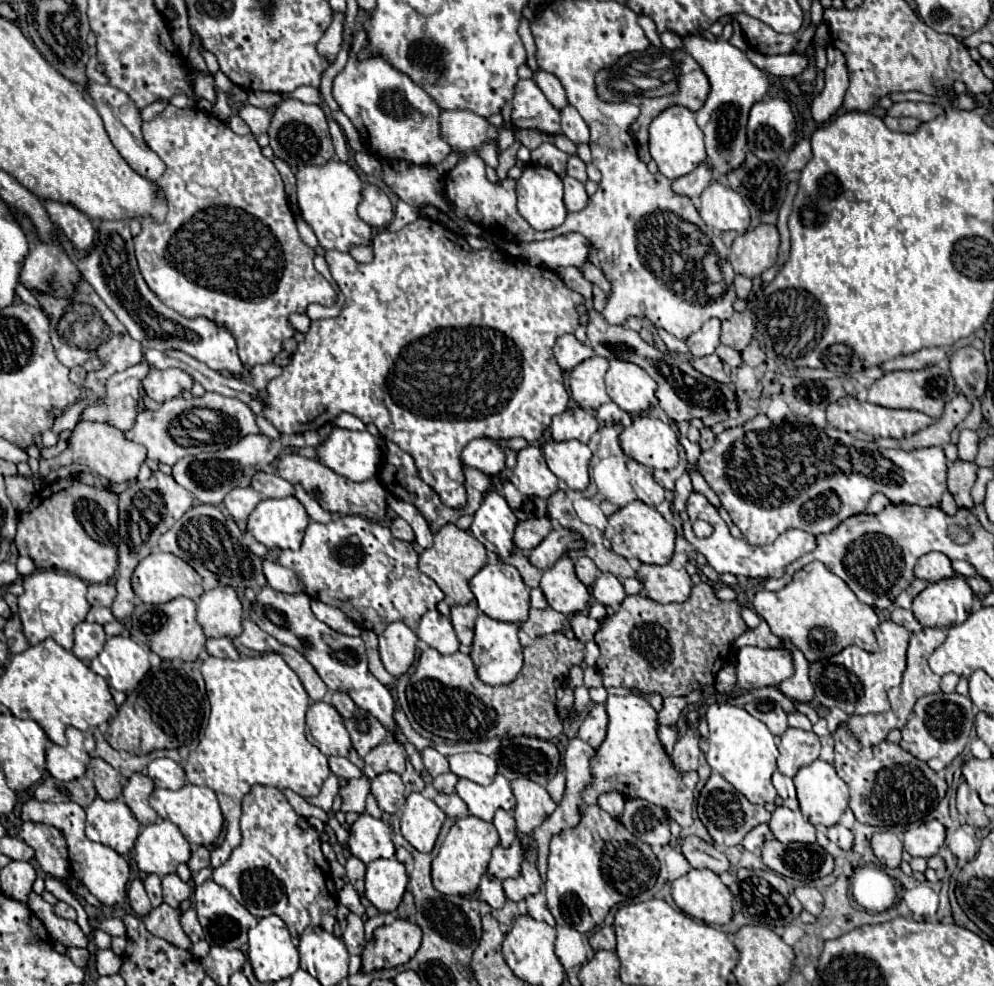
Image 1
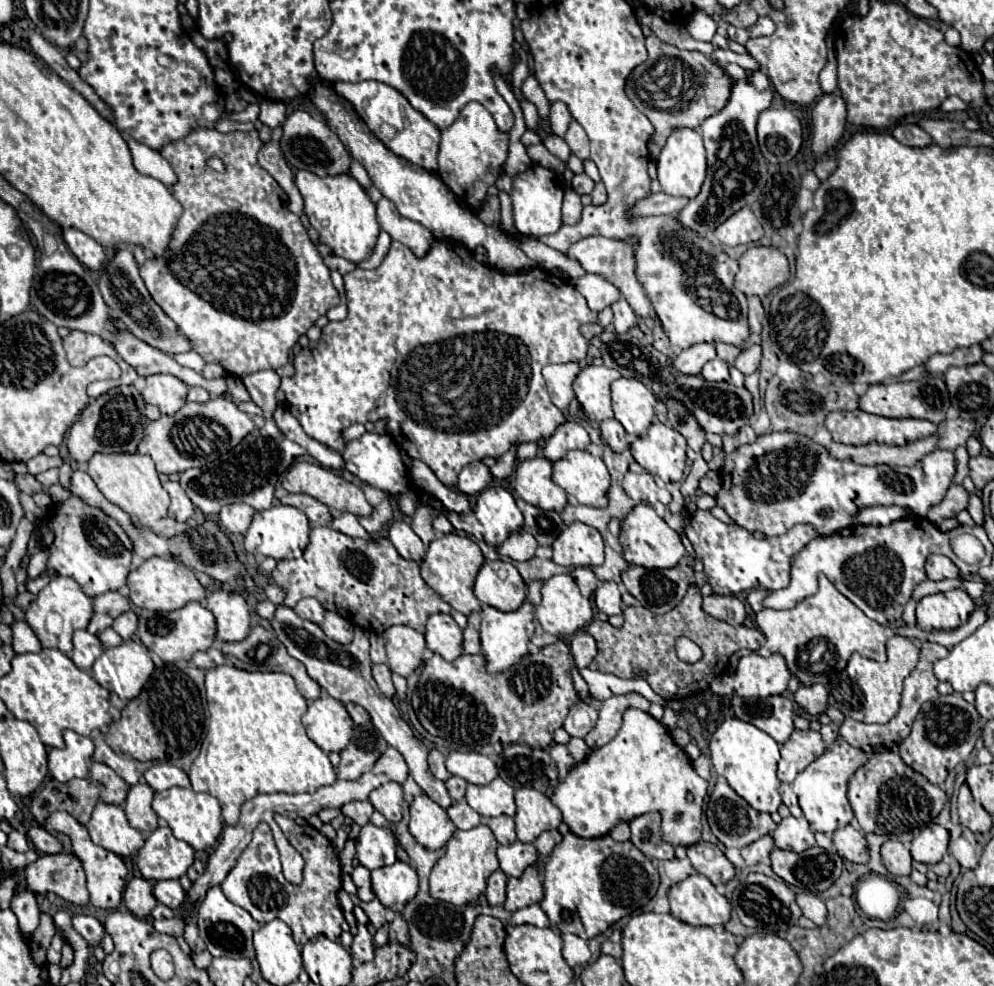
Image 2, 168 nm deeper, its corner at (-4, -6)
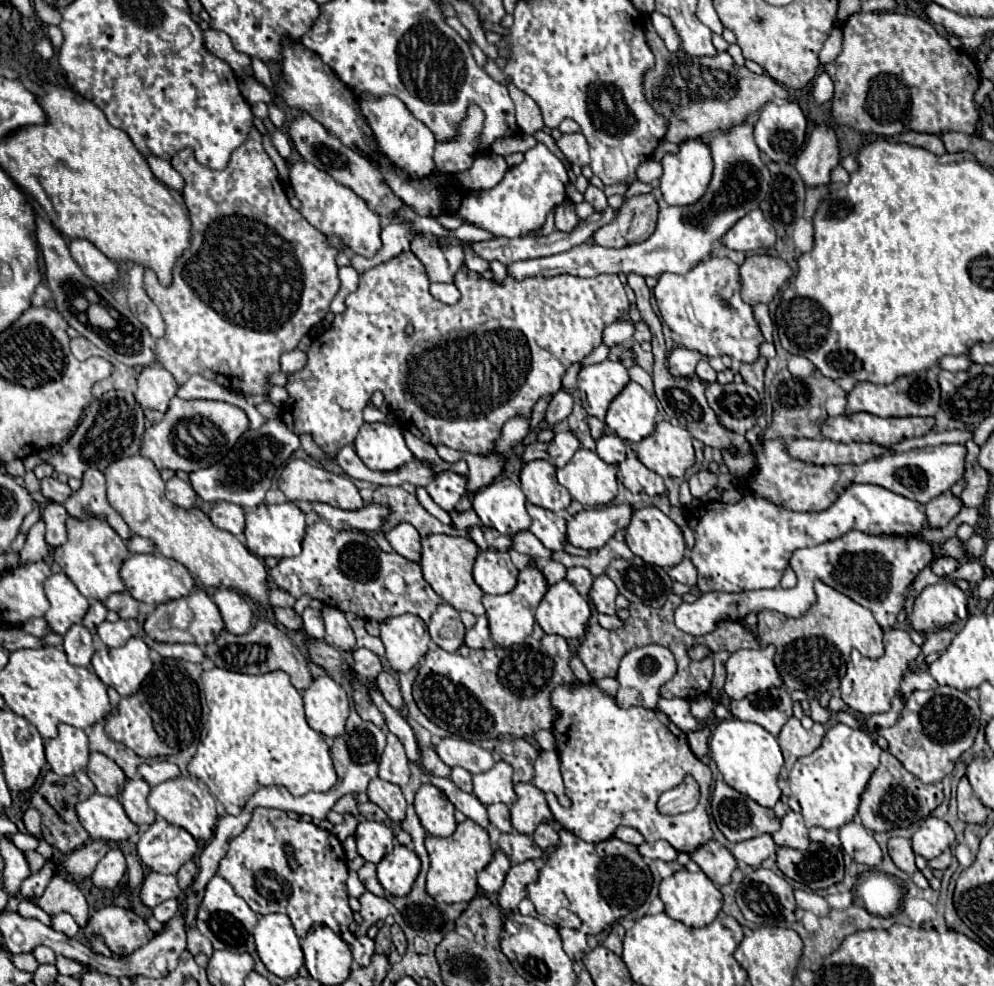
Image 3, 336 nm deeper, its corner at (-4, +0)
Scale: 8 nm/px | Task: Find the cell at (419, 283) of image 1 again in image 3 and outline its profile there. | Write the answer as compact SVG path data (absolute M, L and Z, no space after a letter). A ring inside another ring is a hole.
M402 251L398 257L360 275L358 289L346 297L346 311L336 315L332 325L312 341L306 353L306 367L294 373L286 383L290 397L282 407L280 417L296 435L310 433L326 453L334 455L336 449L354 441L360 429L364 407L374 391L382 391L386 403L400 419L400 425L418 439L434 447L446 445L450 449L476 455L494 451L504 423L514 417L530 417L532 407L540 397L554 395L560 389L564 371L598 347L602 343L604 327L614 323L622 311L628 311L630 305L618 275L598 275L592 279L556 275L528 277L522 281L508 275L502 283L496 283L462 265L456 273L456 287L462 293L456 305L436 301L428 287L430 279L424 271L424 265L412 251ZM408 323L414 327L412 333L406 333ZM536 337L546 337L546 343L538 343ZM424 343L448 343L448 385L446 391L436 389L434 393L442 395L442 399L448 399L442 401L442 405L448 403L448 407L434 409L432 405L430 413L424 409ZM452 343L454 349L450 349ZM460 375L464 375L462 395L456 393L456 381L460 381Z

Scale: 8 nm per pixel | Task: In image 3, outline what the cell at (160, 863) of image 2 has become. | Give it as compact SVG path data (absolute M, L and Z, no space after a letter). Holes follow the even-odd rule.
M158 817L138 841L140 861L156 873L178 873L178 869L196 853L194 837L176 825Z

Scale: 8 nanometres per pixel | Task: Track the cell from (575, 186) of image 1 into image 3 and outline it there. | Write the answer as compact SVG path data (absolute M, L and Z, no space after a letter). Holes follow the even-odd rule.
M564 199L556 207L556 227L560 231L572 231L578 225L578 215L576 215L576 205L570 199Z

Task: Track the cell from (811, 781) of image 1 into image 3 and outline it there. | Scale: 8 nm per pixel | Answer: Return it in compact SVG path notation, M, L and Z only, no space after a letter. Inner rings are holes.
M834 723L822 739L822 745L814 753L800 757L788 777L790 789L802 807L806 827L818 825L824 829L840 829L844 823L852 821L860 793L864 791L872 771L878 767L880 753L882 749L866 733Z

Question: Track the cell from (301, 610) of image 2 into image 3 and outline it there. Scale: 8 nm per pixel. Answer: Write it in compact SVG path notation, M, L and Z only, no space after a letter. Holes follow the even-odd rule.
M306 607L302 613L302 621L306 627L306 633L312 637L324 637L324 621L322 621L322 613L314 607Z

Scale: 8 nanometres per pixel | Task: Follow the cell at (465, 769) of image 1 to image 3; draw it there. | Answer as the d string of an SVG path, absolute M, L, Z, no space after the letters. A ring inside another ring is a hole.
M442 739L436 745L436 753L448 767L464 767L472 775L490 771L494 767L494 757L490 751L464 741L464 739Z

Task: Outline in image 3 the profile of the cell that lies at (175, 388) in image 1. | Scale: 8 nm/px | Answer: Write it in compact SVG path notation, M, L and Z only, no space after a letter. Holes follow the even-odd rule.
M162 365L144 367L138 377L136 399L142 407L150 407L166 413L168 401L176 395L178 383L170 371L162 369Z

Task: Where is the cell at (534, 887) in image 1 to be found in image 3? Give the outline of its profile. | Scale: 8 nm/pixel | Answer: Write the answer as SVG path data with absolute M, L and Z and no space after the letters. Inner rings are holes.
M524 861L520 865L512 865L510 871L506 873L506 881L498 893L498 903L500 907L506 909L516 909L518 903L528 895L528 885L538 879L538 869L534 861Z

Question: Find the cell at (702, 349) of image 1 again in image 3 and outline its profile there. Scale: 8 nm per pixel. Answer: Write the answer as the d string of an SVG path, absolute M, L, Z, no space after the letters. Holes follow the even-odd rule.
M676 347L668 355L668 371L676 377L692 377L694 369L696 369L696 363L700 359L702 359L702 355L698 351Z

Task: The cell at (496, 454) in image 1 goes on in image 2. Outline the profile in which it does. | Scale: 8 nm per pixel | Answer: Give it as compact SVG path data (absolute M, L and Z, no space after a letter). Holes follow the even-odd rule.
M474 461L462 469L454 489L464 495L476 495L482 489L486 489L490 485L490 481L492 481L492 475L490 475L488 467L482 465L480 461Z

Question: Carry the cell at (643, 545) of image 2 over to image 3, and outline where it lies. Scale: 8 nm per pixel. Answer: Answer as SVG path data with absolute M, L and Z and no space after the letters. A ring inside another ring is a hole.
M642 507L634 511L630 525L626 527L626 543L630 551L642 557L646 563L666 567L666 569L678 565L686 553L686 545L684 545L680 527L668 515L664 515L658 507Z

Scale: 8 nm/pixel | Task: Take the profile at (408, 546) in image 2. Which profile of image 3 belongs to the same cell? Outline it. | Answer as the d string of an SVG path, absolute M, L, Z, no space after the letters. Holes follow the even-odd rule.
M398 523L392 531L386 533L386 539L394 547L394 551L400 553L402 557L416 561L416 563L420 561L420 551L422 551L420 535L416 527L412 527L410 523Z

